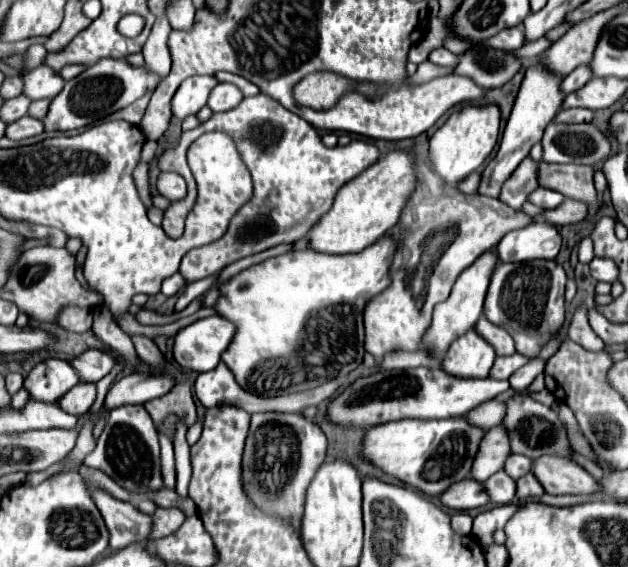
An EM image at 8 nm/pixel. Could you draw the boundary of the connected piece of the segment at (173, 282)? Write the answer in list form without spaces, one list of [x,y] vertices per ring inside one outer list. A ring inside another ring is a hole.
[[[174,273],[172,277],[168,277],[168,279],[162,283],[162,293],[164,293],[166,297],[172,297],[172,295],[176,295],[184,285],[186,285],[186,279],[182,277],[182,273]]]

